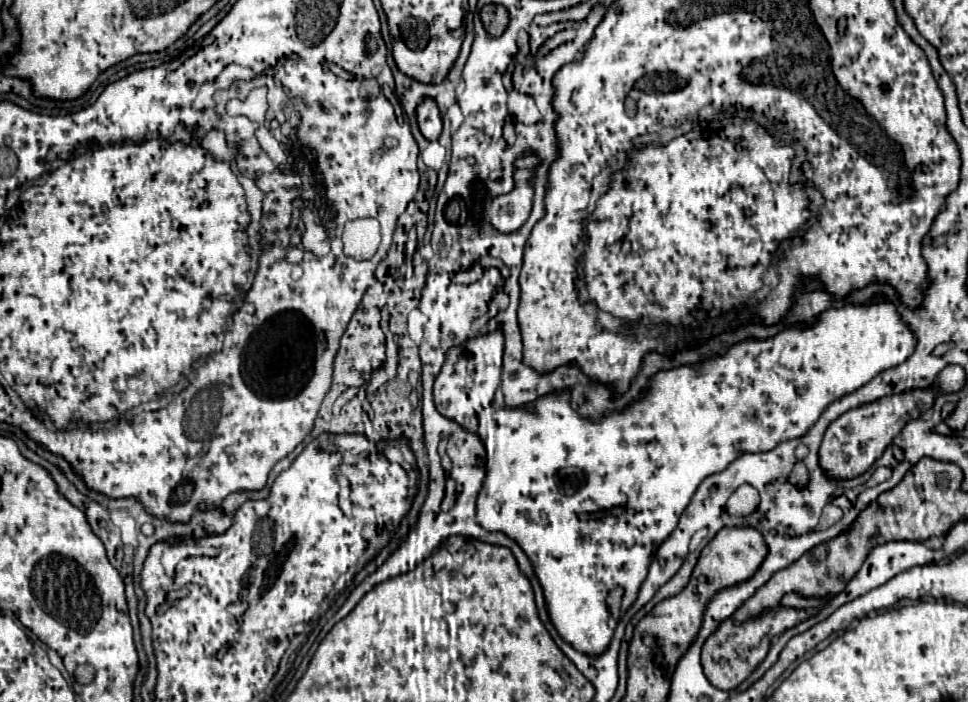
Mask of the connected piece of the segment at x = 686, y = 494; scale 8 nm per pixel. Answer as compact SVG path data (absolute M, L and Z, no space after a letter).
M877 297L873 303L867 303L867 305L843 305L839 309L835 309L835 307L825 309L817 317L815 323L807 323L807 325L805 323L795 323L795 325L789 325L787 329L779 331L775 337L769 337L765 341L745 339L741 343L729 345L723 355L711 355L711 357L705 357L705 359L701 359L701 361L697 361L693 365L679 365L675 369L657 371L649 379L649 387L639 395L637 401L633 401L629 407L625 407L621 411L609 411L599 421L585 419L571 407L571 391L569 389L553 391L553 393L547 395L547 399L549 399L551 405L555 405L555 399L559 399L557 421L549 429L539 431L537 439L535 439L535 431L525 431L525 435L531 435L533 441L527 441L527 443L523 441L521 443L519 457L517 457L517 471L515 469L511 473L503 471L501 473L501 477L503 477L501 483L499 483L499 479L497 481L495 479L487 481L483 491L479 491L477 523L481 527L485 527L487 531L501 531L501 533L505 533L507 537L517 541L517 545L527 553L527 557L529 557L529 561L531 561L531 565L535 569L535 575L537 575L537 579L539 579L539 583L543 587L547 609L549 609L549 617L551 617L557 633L569 645L573 645L577 651L601 655L609 647L609 641L611 641L613 631L617 627L617 619L611 617L609 607L607 607L607 593L611 589L615 589L615 587L623 587L623 591L625 591L623 593L623 605L631 607L631 603L637 597L639 585L647 577L647 569L649 569L649 563L651 563L651 559L655 555L655 549L677 527L679 515L685 511L685 507L689 505L695 489L699 487L699 483L705 477L723 471L731 461L735 461L743 453L769 451L769 449L777 447L783 441L803 437L809 431L809 427L819 419L819 415L829 407L829 403L833 403L833 401L837 401L837 399L857 391L857 387L869 383L881 371L903 363L907 357L913 355L915 345L917 345L917 339L915 339L913 331L905 325L901 315L897 313L897 307L893 303L889 303L885 297Z

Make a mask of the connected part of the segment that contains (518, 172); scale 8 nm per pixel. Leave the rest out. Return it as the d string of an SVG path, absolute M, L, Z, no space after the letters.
M527 151L513 161L513 191L495 197L485 209L487 219L497 231L513 233L527 221L533 205L533 177L539 165L541 157L533 151Z

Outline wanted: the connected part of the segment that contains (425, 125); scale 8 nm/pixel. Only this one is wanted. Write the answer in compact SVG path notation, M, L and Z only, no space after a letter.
M421 121L419 129L421 129L421 133L423 133L425 139L437 141L439 135L441 135L441 121Z

